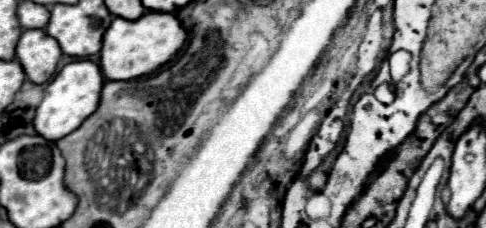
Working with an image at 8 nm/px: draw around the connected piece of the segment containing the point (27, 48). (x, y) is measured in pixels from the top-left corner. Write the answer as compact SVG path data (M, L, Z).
M24 30L16 48L16 58L22 64L28 80L34 84L48 82L62 56L56 38L48 36L46 30Z

